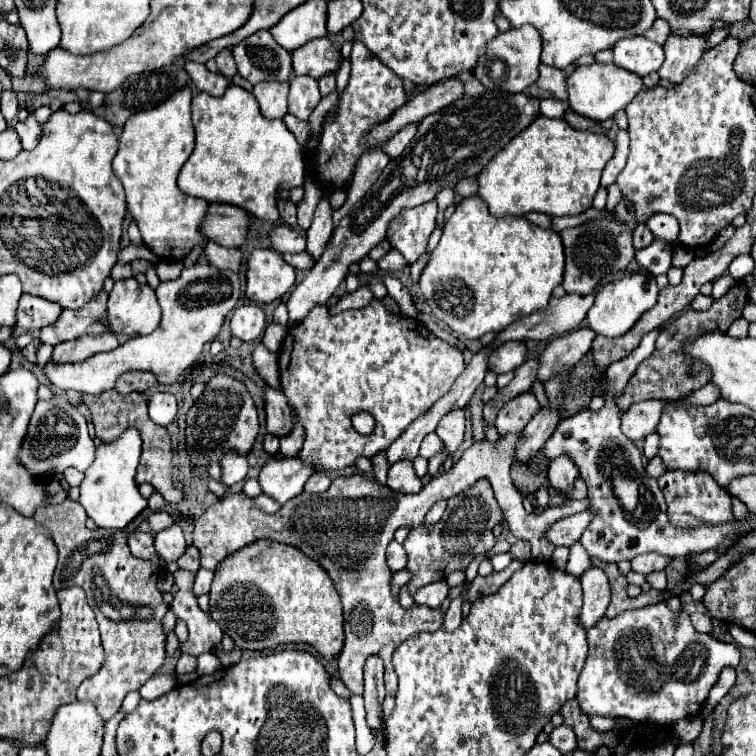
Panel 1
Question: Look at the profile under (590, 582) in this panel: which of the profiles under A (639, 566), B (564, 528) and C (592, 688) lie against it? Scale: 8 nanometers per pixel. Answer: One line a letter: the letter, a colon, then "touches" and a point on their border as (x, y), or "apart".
A: apart
B: apart
C: touches (595, 623)

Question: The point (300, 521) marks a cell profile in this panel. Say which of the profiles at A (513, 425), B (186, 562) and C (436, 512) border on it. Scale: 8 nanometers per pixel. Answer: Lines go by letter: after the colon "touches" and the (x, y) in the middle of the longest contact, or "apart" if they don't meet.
A: touches (509, 432)
B: touches (198, 554)
C: touches (431, 507)

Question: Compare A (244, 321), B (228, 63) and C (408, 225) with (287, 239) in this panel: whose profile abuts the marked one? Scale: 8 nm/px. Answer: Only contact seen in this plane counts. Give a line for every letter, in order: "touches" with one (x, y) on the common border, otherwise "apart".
A: apart
B: apart
C: apart

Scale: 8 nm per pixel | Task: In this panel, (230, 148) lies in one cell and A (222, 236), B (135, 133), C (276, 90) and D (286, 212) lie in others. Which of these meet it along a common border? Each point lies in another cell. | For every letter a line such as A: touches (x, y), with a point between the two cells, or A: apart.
A: touches (236, 205)
B: touches (189, 157)
C: touches (261, 109)
D: touches (277, 208)

